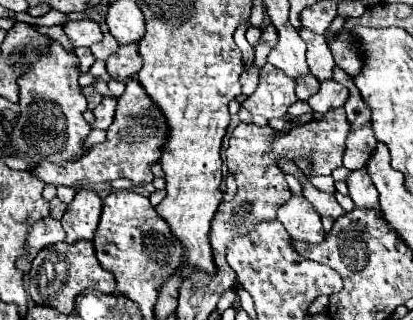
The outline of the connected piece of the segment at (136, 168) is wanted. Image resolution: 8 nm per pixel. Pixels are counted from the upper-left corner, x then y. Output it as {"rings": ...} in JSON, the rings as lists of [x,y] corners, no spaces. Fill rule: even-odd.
{"rings":[[[131,78],[127,80],[123,96],[119,96],[117,100],[115,118],[107,130],[107,142],[93,146],[89,152],[83,154],[83,158],[69,164],[45,162],[43,166],[37,166],[33,174],[45,184],[71,186],[71,188],[93,186],[99,182],[113,182],[117,178],[129,178],[135,184],[147,184],[153,180],[149,164],[159,160],[159,144],[163,144],[165,134],[167,128],[163,128],[163,116],[155,112],[155,104],[147,100],[143,88],[139,88],[139,82]]]}

